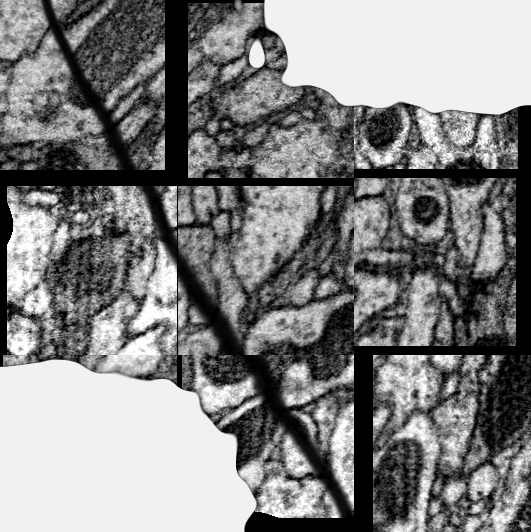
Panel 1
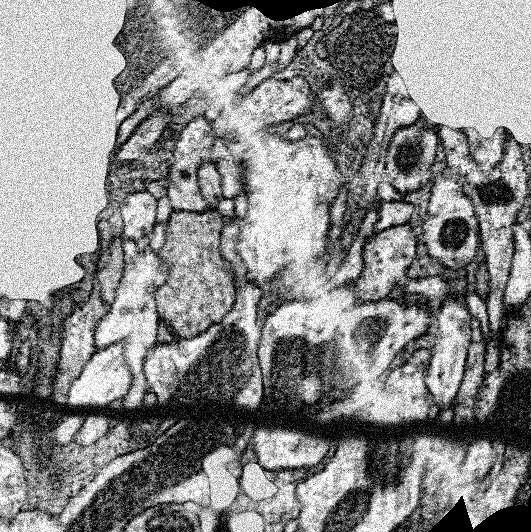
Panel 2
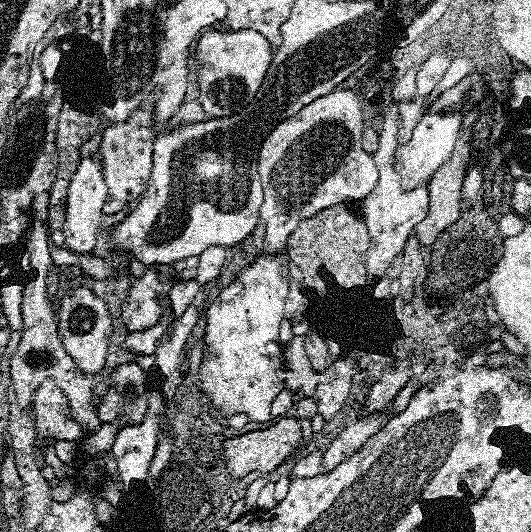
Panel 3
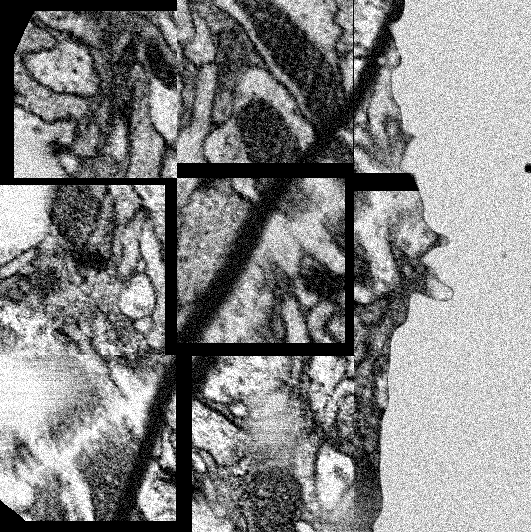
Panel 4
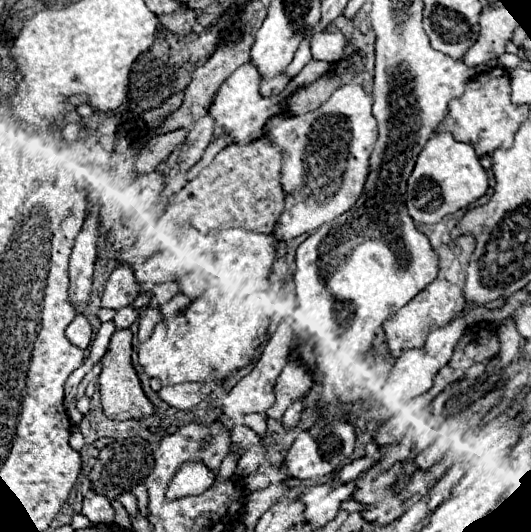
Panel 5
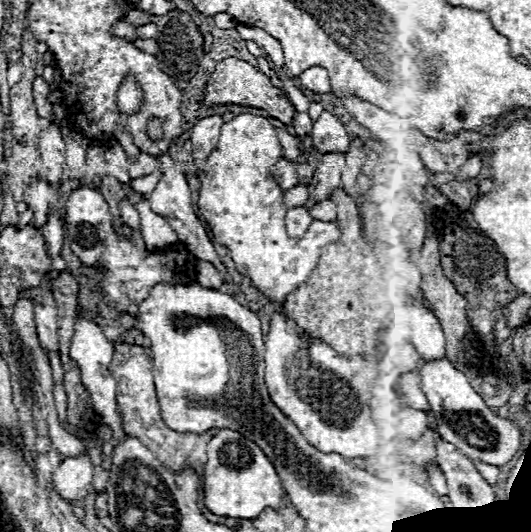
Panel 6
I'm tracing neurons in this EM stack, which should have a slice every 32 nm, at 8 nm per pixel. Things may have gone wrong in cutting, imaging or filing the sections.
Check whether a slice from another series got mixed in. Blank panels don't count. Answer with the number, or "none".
none

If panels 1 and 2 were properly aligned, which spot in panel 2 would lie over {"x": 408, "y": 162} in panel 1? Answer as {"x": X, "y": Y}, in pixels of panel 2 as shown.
{"x": 436, "y": 184}

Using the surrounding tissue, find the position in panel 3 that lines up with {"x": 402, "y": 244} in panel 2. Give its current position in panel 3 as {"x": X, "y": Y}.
{"x": 132, "y": 314}

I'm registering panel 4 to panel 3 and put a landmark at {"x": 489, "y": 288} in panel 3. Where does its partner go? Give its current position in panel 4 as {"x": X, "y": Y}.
{"x": 46, "y": 228}

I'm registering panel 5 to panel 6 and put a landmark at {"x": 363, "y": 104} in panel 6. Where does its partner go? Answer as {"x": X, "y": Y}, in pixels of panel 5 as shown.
{"x": 74, "y": 278}

